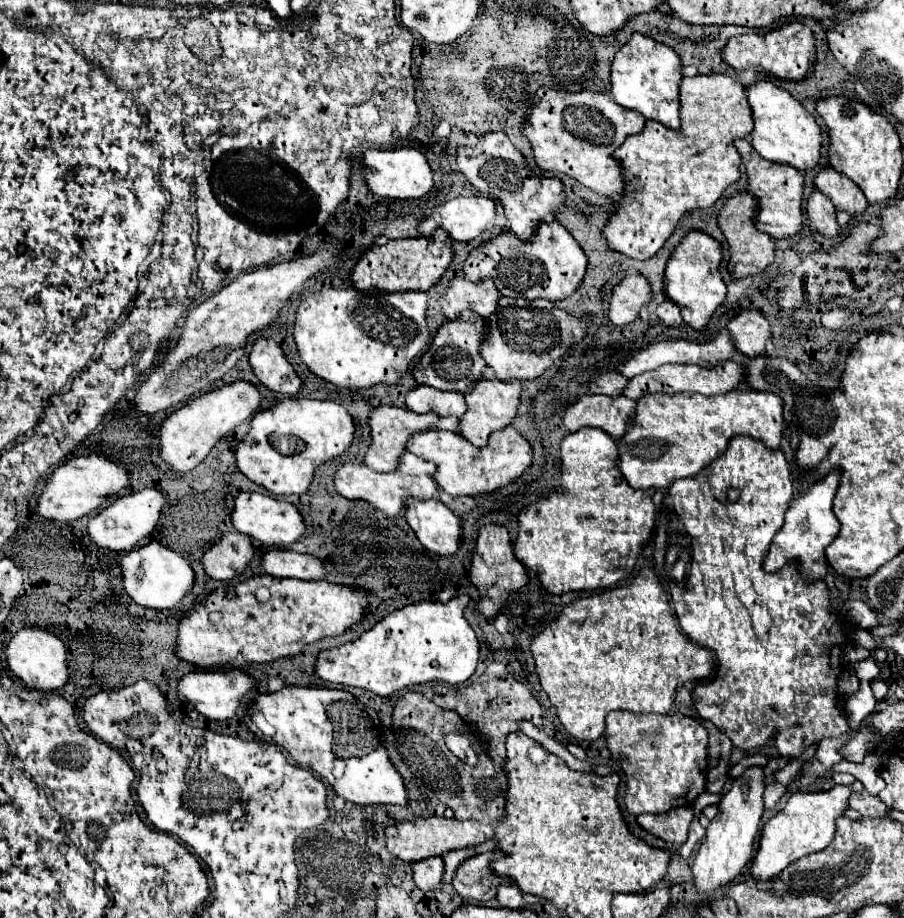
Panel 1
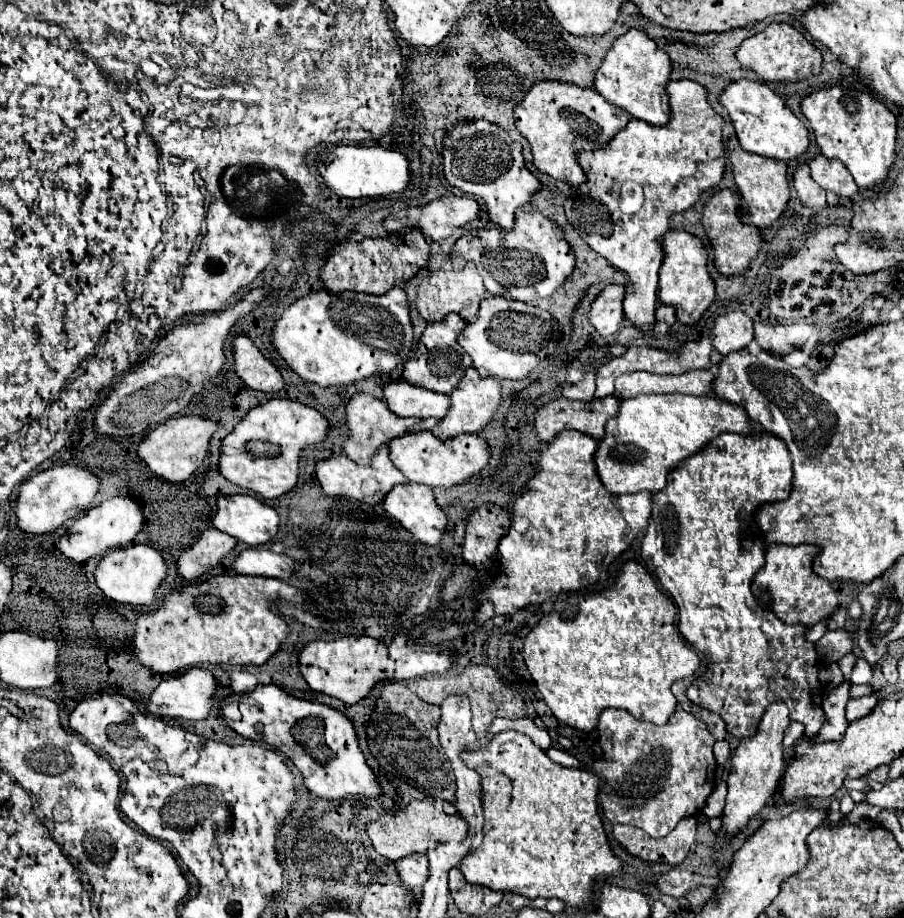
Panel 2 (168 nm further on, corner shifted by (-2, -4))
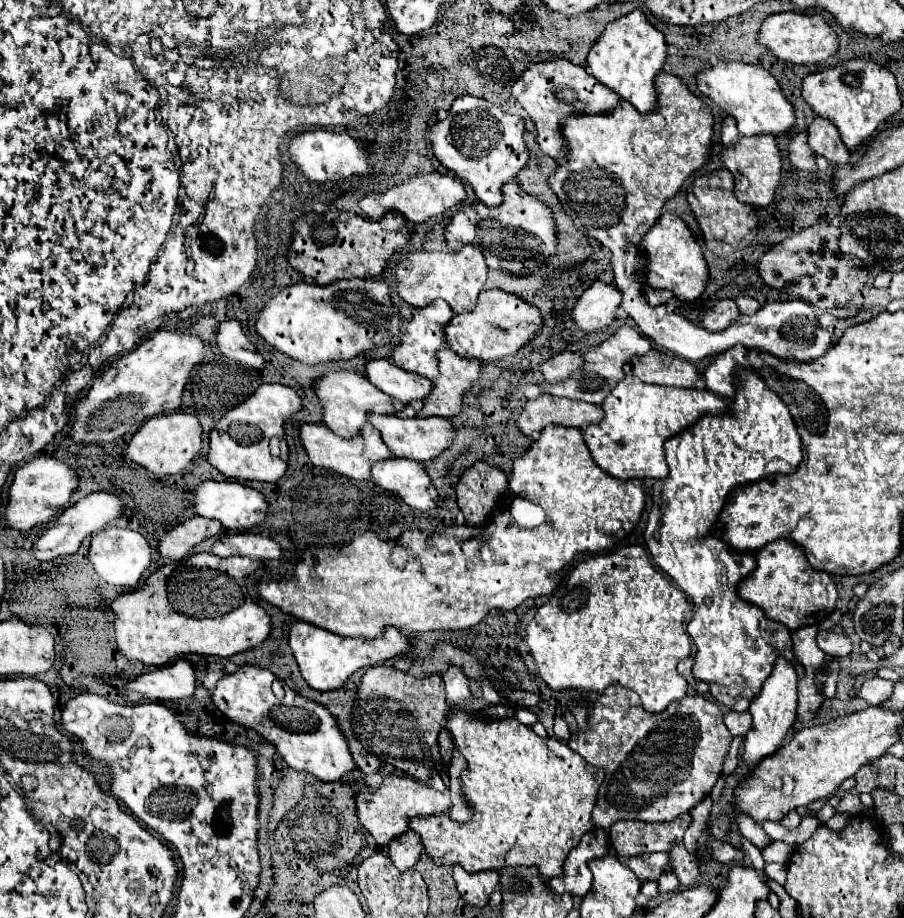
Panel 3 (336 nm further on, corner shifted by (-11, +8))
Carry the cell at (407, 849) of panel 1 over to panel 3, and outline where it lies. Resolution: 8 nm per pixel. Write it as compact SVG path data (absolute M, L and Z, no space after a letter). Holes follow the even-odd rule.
M386 777L378 791L366 791L356 795L356 807L360 823L374 835L378 845L388 845L396 835L410 831L408 823L416 815L442 815L448 813L450 801L444 793L420 783L410 781L410 777Z

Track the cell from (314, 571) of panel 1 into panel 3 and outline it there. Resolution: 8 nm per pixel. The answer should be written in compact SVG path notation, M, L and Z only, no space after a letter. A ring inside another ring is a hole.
M234 533L226 535L220 541L212 545L212 553L218 557L232 557L232 555L242 555L250 559L260 559L260 561L270 561L270 559L280 559L282 557L282 547L260 533Z

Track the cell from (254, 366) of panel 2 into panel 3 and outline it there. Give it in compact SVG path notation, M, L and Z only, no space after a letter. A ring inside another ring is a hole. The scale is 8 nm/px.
M240 321L220 323L216 343L218 343L218 349L232 361L238 361L238 363L258 369L258 371L264 369L264 365L266 365L266 359L260 355L260 351L248 339Z

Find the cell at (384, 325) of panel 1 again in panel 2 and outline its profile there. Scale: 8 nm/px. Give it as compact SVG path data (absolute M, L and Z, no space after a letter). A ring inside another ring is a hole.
M393 287L383 295L353 293L353 291L309 293L297 299L295 303L291 303L283 311L283 315L277 319L269 335L269 341L285 359L289 369L293 369L301 379L323 387L351 385L371 375L389 375L399 363L405 363L413 351L413 327L409 321L407 295L401 287Z

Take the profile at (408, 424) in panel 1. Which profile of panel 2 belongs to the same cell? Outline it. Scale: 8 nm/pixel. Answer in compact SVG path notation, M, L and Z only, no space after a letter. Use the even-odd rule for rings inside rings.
M355 393L347 401L347 405L345 405L345 419L347 419L349 437L343 443L343 451L355 463L369 463L371 455L375 453L375 447L387 445L391 441L391 437L395 439L395 437L407 433L407 429L411 425L419 423L419 419L403 419L403 417L397 417L395 413L387 411L387 405L381 399L369 395L369 393Z

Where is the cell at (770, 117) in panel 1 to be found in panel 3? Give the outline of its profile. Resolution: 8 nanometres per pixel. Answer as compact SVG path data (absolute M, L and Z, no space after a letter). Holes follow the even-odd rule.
M722 61L710 69L704 69L698 75L698 89L736 119L738 131L742 135L778 137L790 131L796 123L794 107L784 95L780 83L762 67L746 65L742 61Z

